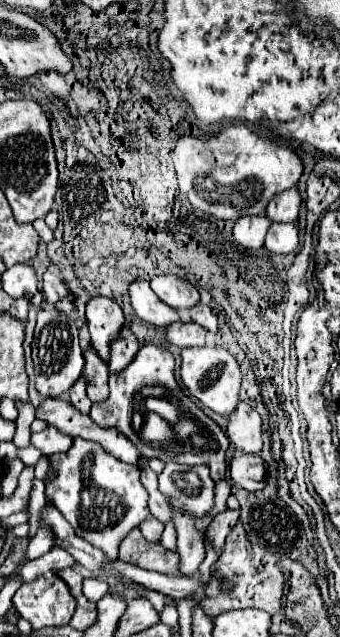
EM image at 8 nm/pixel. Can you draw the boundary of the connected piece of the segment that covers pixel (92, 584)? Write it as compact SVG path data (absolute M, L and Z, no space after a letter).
M84 579L84 595L88 601L96 603L98 601L98 589L108 589L108 583L102 583L98 579Z

